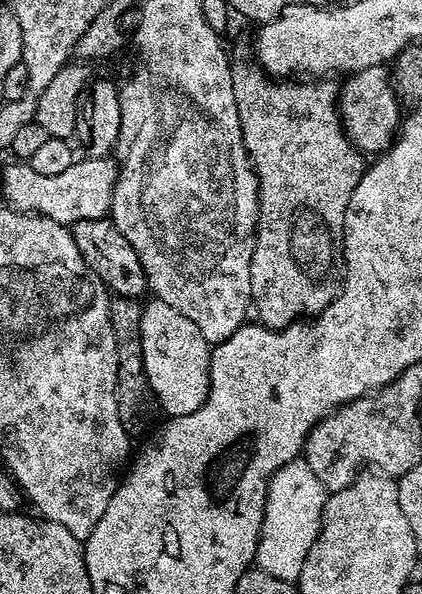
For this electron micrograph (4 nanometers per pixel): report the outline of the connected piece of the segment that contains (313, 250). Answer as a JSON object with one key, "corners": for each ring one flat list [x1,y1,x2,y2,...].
{"corners":[[250,44,239,45,233,49,231,57,231,78,233,79,233,99,237,99,237,111,241,119,241,133,245,139,247,154,251,156,251,166,255,168,255,176,259,178,259,226,255,232,255,250,253,251,253,263,249,267,249,283,251,284,251,299,253,302,253,313,260,322,269,329,284,329,295,321,310,319,316,313,325,311,329,303,335,297,340,288,341,281,335,278,335,261,337,265,337,238,343,231,343,220,345,211,349,207,349,199,353,195,353,187,363,177,365,172,365,157,347,139,343,132,343,121,339,117,339,92,340,86,334,85,334,80,319,79,314,83,304,83,299,79,269,79,264,73,263,66,253,56]]}

